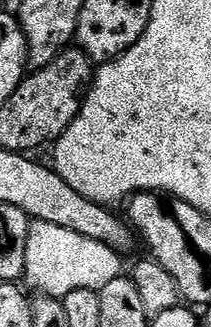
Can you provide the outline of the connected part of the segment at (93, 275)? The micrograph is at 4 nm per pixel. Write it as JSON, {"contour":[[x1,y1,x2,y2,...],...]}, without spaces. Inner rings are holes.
{"contour":[[47,222,30,223,28,249,24,255,24,278,38,289,39,295,61,300,68,296,68,292,76,292,76,288,101,292,123,273,122,262,123,255,108,248,108,244,88,240,88,236,80,236,80,232,71,232,68,228]]}

